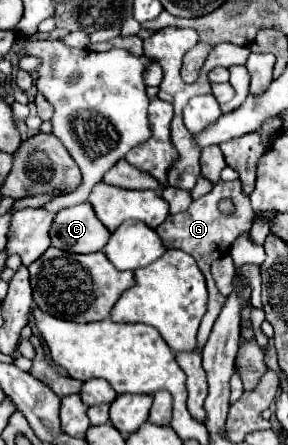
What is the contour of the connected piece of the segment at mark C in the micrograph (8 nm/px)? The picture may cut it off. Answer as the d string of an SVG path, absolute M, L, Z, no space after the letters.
M88 202L60 210L50 228L52 246L64 252L98 252L106 246L108 238L110 232L94 216L94 210Z

